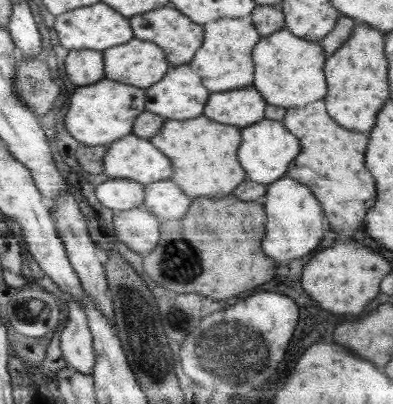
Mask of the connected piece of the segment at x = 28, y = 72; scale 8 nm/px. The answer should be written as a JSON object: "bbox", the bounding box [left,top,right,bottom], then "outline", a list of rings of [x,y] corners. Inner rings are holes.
{"bbox":[17,58,62,116],"outline":[[[44,58],[23,61],[17,66],[17,91],[21,99],[28,103],[38,116],[44,116],[54,108],[54,102],[62,94],[62,88],[54,82],[52,70],[44,62]]]}

